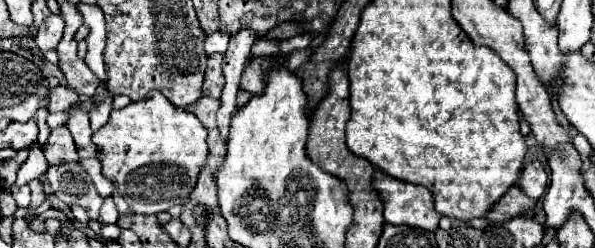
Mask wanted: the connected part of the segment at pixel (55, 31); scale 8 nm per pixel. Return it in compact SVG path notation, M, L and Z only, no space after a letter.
M48 16L42 26L38 28L38 32L34 34L34 40L38 44L38 48L42 52L50 50L50 48L56 48L56 44L60 42L62 38L62 30L64 30L64 20L60 16Z

